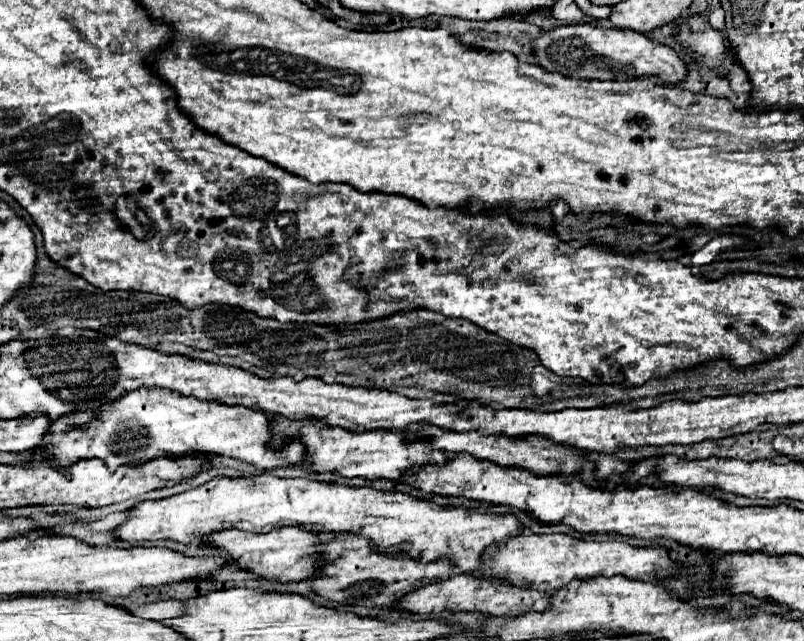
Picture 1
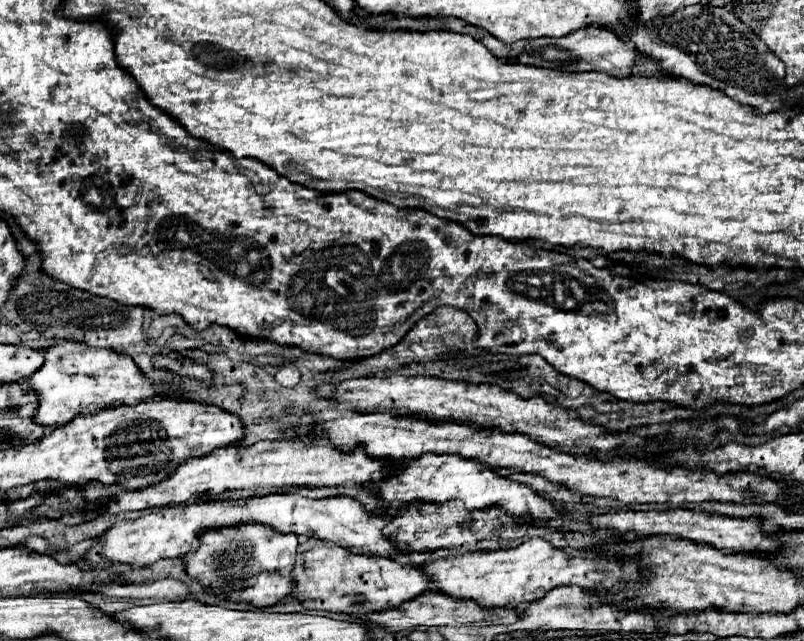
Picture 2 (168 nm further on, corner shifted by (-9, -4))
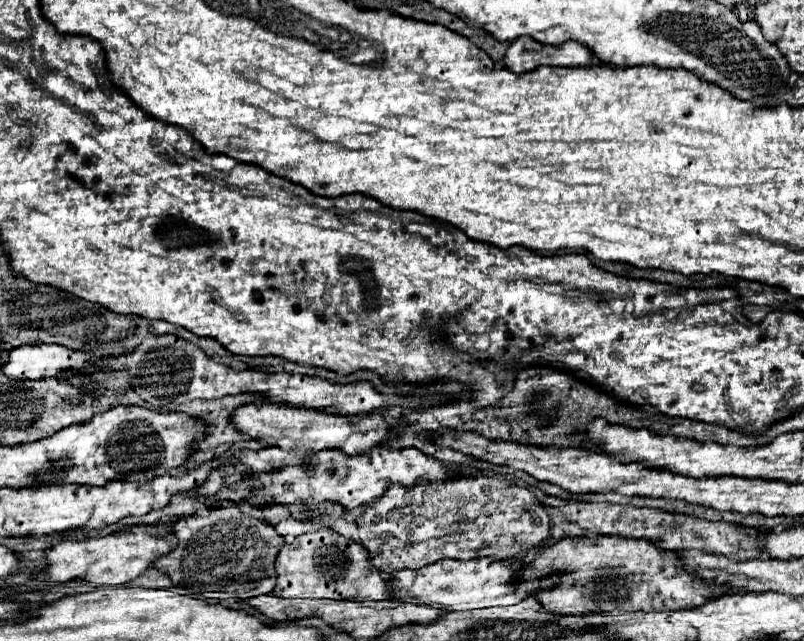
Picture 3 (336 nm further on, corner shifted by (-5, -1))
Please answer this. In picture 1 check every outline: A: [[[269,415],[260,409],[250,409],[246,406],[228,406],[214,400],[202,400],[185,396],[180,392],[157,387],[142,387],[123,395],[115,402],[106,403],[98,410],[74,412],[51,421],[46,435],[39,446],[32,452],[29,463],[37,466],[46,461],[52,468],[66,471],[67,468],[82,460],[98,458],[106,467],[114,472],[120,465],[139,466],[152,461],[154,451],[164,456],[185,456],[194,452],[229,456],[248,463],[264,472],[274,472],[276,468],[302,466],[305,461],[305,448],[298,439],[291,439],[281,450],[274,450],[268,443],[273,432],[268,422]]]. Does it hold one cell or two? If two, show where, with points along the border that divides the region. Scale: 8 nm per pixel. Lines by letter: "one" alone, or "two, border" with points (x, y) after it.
A: one

